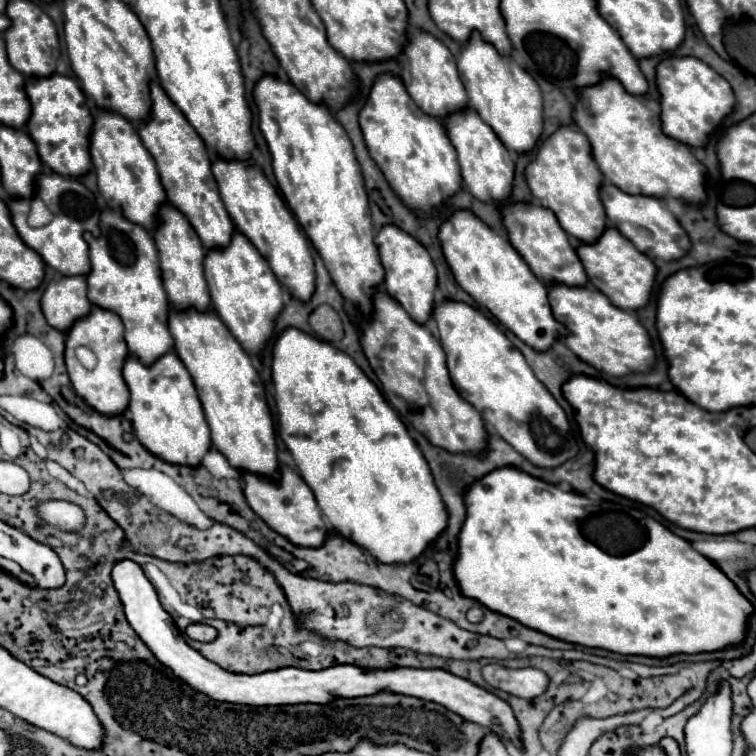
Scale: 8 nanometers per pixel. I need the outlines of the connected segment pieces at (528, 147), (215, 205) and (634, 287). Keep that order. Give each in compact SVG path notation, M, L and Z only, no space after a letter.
M474 32L472 38L468 40L468 44L462 48L462 52L458 56L458 72L460 72L460 78L462 78L464 88L468 92L468 108L472 108L496 132L496 136L500 138L500 142L508 150L514 150L518 154L532 152L540 134L542 134L542 130L544 130L542 94L540 94L536 80L528 72L524 72L510 56L500 56L492 44L484 42L480 38L478 32Z
M152 84L150 120L140 122L138 132L140 138L144 140L144 146L156 160L156 168L160 172L160 180L164 184L168 202L188 218L206 250L224 248L224 244L232 240L234 222L220 200L218 186L210 170L212 160L208 148L196 134L196 130L188 124L188 120L184 120L184 114L172 104L172 100L168 100L166 92L158 84Z
M608 228L596 244L580 244L578 256L584 264L584 270L588 274L588 280L594 288L604 292L614 306L622 310L640 310L648 304L648 298L652 294L654 278L656 278L656 266L654 262L636 250L636 246L620 236L616 228Z

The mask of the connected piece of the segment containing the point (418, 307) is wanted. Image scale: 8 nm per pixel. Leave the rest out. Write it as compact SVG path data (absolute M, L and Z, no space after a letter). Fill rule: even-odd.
M384 226L376 238L374 238L378 252L380 252L380 262L386 270L386 280L384 280L384 290L410 314L410 318L418 324L424 324L432 310L434 310L434 292L438 286L438 276L436 276L436 266L426 252L426 248L416 242L410 234L396 226Z

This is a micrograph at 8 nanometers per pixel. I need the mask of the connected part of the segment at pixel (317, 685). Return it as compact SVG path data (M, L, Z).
M122 560L122 562L116 562L114 570L112 570L112 580L114 580L114 586L120 594L120 600L122 600L122 606L124 606L124 612L126 612L126 618L130 622L130 626L136 630L136 634L144 640L144 644L152 650L152 654L164 664L168 666L180 680L184 680L190 688L194 688L196 692L202 692L206 696L210 696L212 700L218 700L218 702L232 702L232 704L248 704L248 706L288 706L288 704L308 704L308 702L314 702L314 704L328 704L330 700L334 698L358 698L358 696L370 696L370 694L376 694L380 690L390 690L390 692L398 692L398 694L406 694L406 696L416 696L416 698L422 698L422 700L428 700L428 702L436 702L436 704L442 704L446 706L448 710L460 714L464 720L468 722L474 722L474 724L480 724L484 728L488 728L490 732L494 732L498 738L506 738L508 742L512 742L518 750L522 750L522 730L520 730L520 724L512 712L512 708L508 706L508 702L500 700L496 694L460 678L460 676L454 676L446 670L416 670L416 668L394 668L394 670L364 670L364 668L356 668L356 666L332 666L332 668L326 668L326 670L318 670L318 672L312 672L312 670L300 670L300 668L280 668L280 670L272 670L272 672L262 672L262 674L254 674L254 676L246 676L246 674L232 674L232 672L226 672L224 668L220 668L218 664L206 660L198 650L190 648L186 642L184 642L184 636L180 630L176 630L176 624L172 620L172 616L162 608L160 600L158 600L158 594L154 590L154 586L148 582L148 578L144 576L142 568L132 562L132 560Z

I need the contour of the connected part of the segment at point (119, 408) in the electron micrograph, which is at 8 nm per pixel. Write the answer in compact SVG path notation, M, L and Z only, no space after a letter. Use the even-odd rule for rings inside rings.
M92 306L92 312L86 318L80 318L66 334L66 368L68 368L70 382L76 394L82 396L102 416L120 416L130 404L130 392L122 378L122 366L126 358L128 358L128 348L124 342L124 326L122 326L120 316L116 316L110 310ZM78 346L88 346L98 356L98 364L94 370L86 370L76 360L74 350Z

